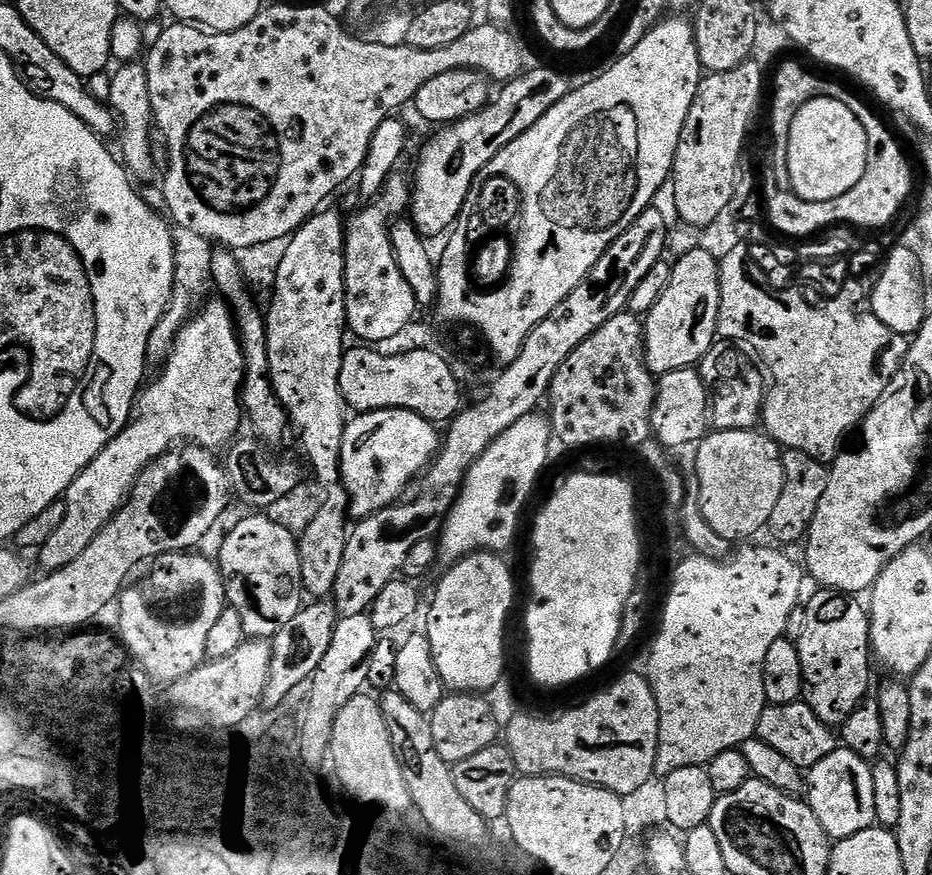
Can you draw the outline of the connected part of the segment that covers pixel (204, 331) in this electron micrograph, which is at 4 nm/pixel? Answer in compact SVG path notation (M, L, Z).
M213 298L193 320L191 317L185 323L176 333L162 367L157 380L149 379L141 387L134 401L134 415L125 428L113 436L68 488L62 500L64 517L40 548L40 564L45 573L70 566L90 546L93 538L119 512L140 471L157 457L181 442L217 450L237 439L240 420L242 424L244 351L240 348L232 313L223 300Z

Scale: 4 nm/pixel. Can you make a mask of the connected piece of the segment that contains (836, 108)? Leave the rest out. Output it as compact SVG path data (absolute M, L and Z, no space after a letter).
M831 94L816 96L810 102L806 102L802 107L798 108L792 115L792 125L788 130L788 178L787 183L790 185L791 191L803 200L810 202L830 202L830 198L838 198L839 196L847 196L856 192L858 181L862 179L862 174L866 174L866 150L868 143L866 142L866 124L852 113L852 108L848 104L843 104L840 100L835 100Z

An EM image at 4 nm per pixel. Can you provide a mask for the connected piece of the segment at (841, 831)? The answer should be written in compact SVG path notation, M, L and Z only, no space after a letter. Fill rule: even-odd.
M840 746L809 769L806 778L806 802L814 810L824 832L833 841L845 840L876 824L874 782L871 763Z

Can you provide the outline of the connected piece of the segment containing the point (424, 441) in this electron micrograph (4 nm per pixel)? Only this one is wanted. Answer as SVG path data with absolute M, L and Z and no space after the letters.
M402 408L357 413L352 419L344 426L340 479L348 492L351 515L363 518L395 505L403 497L400 495L404 487L416 475L419 477L432 462L442 443L442 436L439 431L436 433L435 423Z

